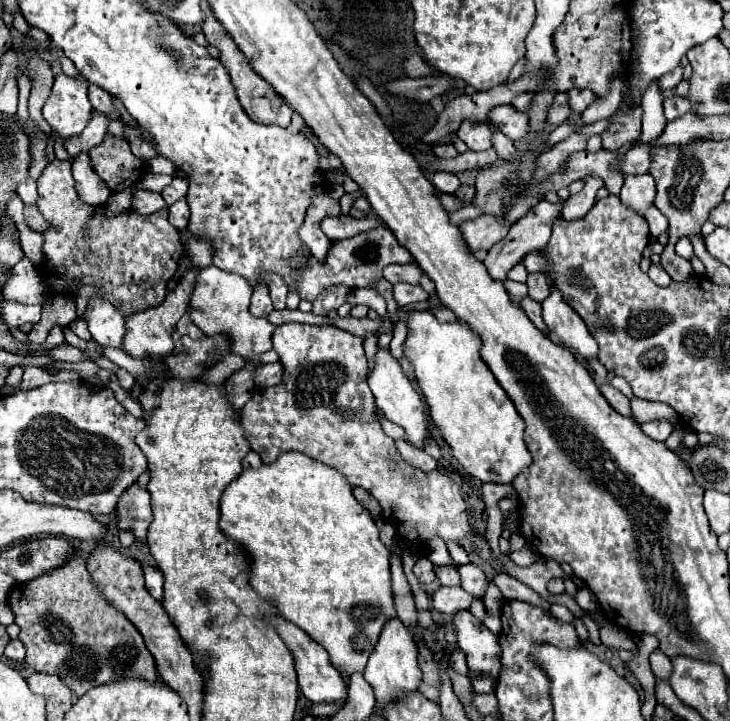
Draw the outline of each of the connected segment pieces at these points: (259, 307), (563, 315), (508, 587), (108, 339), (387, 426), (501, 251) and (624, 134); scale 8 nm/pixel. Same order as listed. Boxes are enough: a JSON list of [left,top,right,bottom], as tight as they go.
[[250,286,272,316],[542,282,596,360],[494,574,550,610],[84,296,126,348],[378,414,404,440],[484,200,564,280],[602,106,642,150]]

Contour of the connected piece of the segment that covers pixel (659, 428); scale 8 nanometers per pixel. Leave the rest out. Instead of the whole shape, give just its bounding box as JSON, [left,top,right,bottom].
[642,420,672,442]

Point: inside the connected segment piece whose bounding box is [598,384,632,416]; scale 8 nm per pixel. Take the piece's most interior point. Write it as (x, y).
(618, 401)

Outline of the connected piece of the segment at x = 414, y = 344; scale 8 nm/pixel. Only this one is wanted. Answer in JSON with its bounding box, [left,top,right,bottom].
[404,312,532,484]

